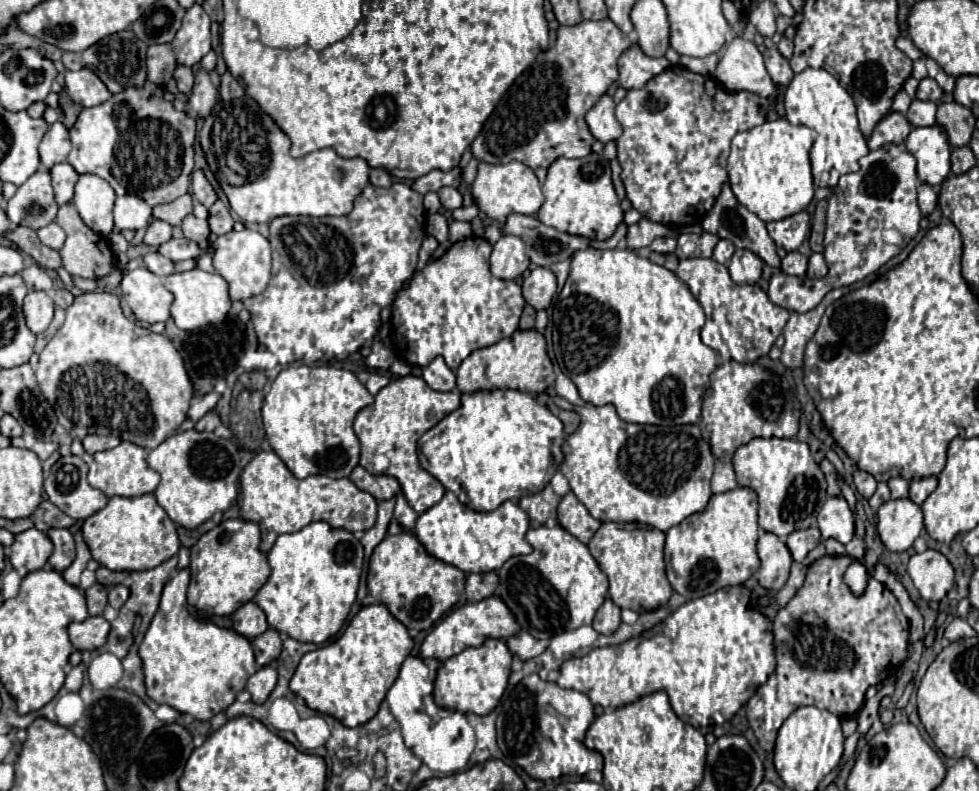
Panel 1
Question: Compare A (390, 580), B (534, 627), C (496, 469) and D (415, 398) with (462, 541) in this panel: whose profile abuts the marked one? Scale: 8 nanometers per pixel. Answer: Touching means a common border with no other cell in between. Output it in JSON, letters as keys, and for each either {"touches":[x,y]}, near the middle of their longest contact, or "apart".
{"A":{"touches":[435,556]},"B":{"touches":[519,554]},"C":{"touches":[478,510]},"D":{"touches":[434,504]}}

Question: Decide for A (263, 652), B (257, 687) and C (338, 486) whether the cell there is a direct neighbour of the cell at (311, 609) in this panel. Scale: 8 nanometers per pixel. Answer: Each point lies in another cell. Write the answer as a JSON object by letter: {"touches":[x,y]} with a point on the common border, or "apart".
{"A":{"touches":[276,630]},"B":"apart","C":{"touches":[306,526]}}

